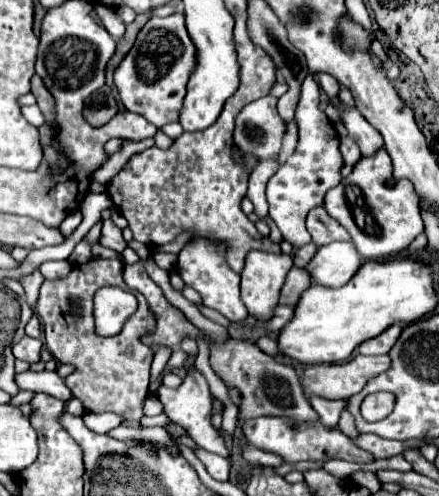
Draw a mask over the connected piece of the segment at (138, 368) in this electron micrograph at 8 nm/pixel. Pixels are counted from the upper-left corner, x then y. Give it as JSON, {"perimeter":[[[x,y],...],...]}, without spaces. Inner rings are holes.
{"perimeter":[[[92,258],[86,264],[74,266],[66,278],[44,280],[40,286],[40,300],[36,314],[44,322],[44,336],[48,350],[62,364],[74,364],[76,370],[66,378],[66,386],[72,396],[76,396],[86,412],[116,412],[128,418],[128,426],[140,426],[142,404],[148,396],[150,364],[154,350],[144,346],[142,334],[152,330],[152,316],[148,314],[148,304],[140,292],[133,291],[138,300],[138,308],[114,336],[98,336],[94,332],[94,292],[106,284],[116,284],[126,288],[122,280],[124,264],[118,258]],[[74,302],[82,304],[82,316],[74,314]]]}

